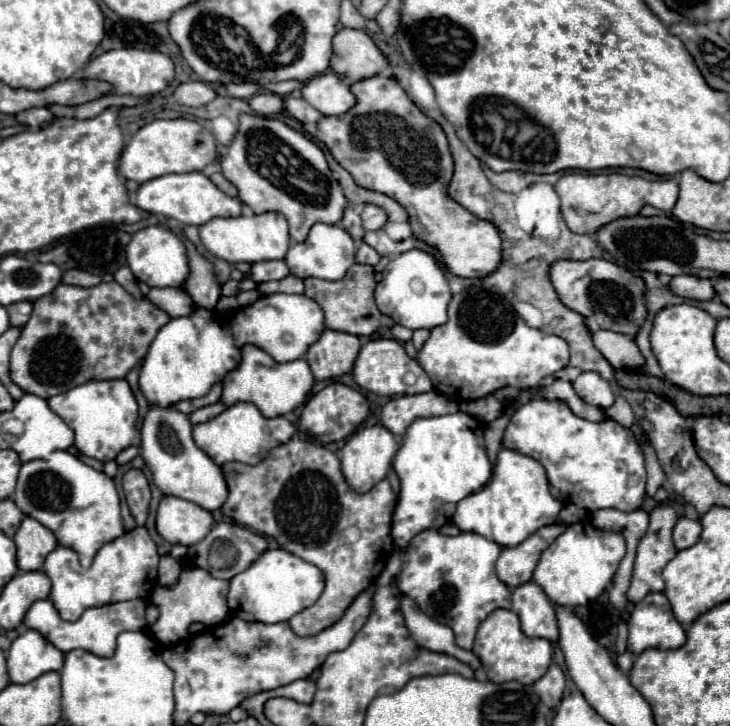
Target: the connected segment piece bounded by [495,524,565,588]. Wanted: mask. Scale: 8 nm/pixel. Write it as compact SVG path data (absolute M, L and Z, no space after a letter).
M561 524L543 526L535 534L531 534L525 542L521 542L513 548L503 548L501 556L497 558L497 564L495 564L499 580L503 584L507 584L509 588L515 588L515 586L521 586L525 582L529 582L531 576L533 576L533 570L539 562L541 552L563 530L565 530L565 526L561 526Z

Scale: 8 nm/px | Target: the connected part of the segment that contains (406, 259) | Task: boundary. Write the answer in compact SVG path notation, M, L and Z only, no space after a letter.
M421 250L403 252L389 262L383 276L385 278L375 288L375 302L383 314L391 316L397 324L409 330L431 330L447 322L447 304L451 300L451 290L443 270L431 254Z

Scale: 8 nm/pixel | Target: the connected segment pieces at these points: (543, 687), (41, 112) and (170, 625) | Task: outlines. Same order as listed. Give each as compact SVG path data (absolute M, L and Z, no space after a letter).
M551 664L547 674L543 678L539 678L539 682L533 684L535 694L539 694L541 702L549 708L555 708L561 698L563 698L563 690L565 690L565 676L563 670L557 664Z
M43 106L43 108L29 108L29 110L23 110L23 112L17 112L15 114L15 120L25 124L25 126L31 126L31 128L39 128L43 122L49 122L53 118L53 114Z
M183 568L175 586L157 586L151 596L151 604L159 610L157 622L151 626L153 636L161 644L177 644L187 638L187 630L193 622L201 622L205 626L217 626L225 622L225 618L229 616L227 590L227 580L217 580L203 568Z

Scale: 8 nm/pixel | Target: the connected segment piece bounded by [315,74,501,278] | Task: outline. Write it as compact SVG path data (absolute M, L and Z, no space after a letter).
M379 74L373 78L363 78L351 84L351 92L357 104L341 116L323 116L317 122L315 138L327 146L333 158L353 176L353 180L359 186L395 198L409 212L413 236L437 248L449 272L453 272L455 276L463 276L463 278L483 278L491 274L491 270L499 266L499 258L501 258L499 232L491 222L473 216L469 210L465 210L463 206L459 206L455 200L449 198L447 186L453 174L453 158L451 158L449 144L447 144L447 138L441 126L435 120L427 118L409 100L405 90L393 78L379 76Z

